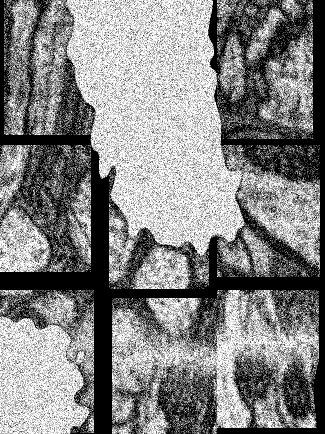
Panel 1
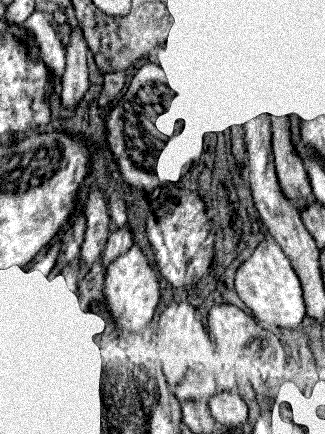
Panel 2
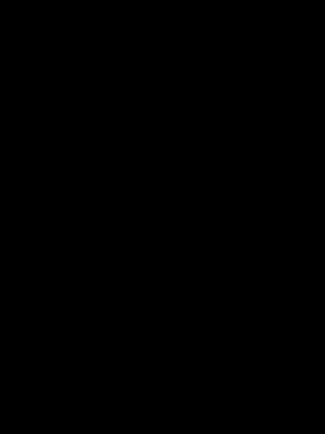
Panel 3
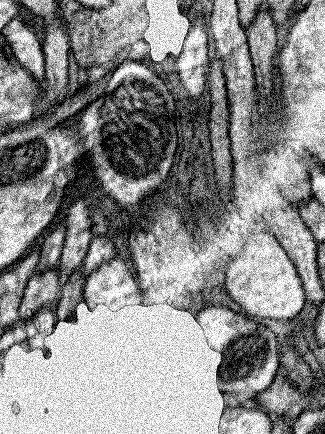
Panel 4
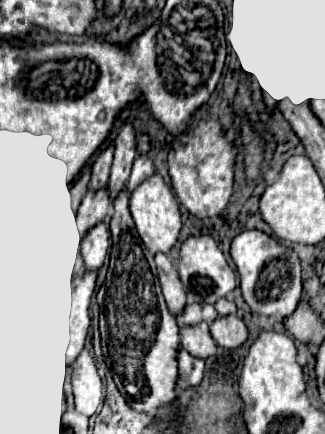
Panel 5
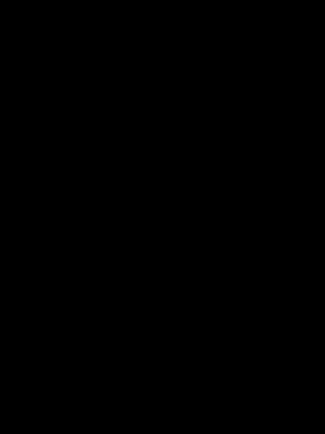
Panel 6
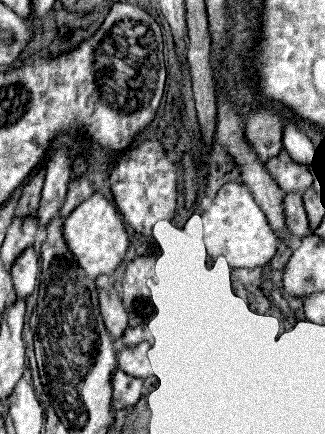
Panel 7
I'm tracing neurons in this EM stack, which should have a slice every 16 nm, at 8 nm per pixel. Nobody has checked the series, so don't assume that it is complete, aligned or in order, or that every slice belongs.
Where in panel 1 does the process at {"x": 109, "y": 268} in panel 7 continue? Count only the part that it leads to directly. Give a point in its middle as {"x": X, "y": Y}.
{"x": 159, "y": 284}

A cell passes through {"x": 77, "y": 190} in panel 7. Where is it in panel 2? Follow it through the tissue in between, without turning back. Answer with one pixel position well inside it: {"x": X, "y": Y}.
{"x": 119, "y": 243}

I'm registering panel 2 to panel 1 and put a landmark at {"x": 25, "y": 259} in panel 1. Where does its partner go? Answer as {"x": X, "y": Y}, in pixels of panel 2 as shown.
{"x": 266, "y": 298}

